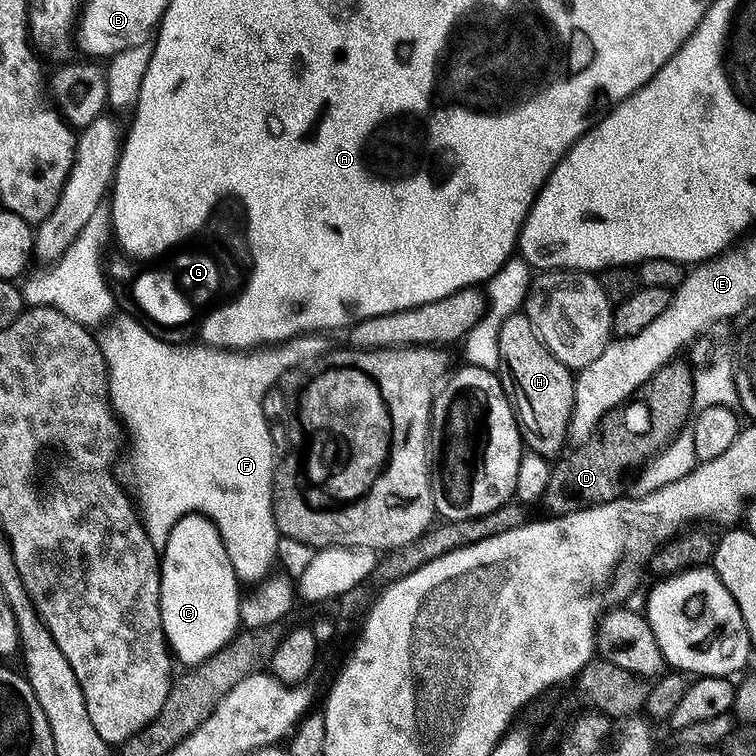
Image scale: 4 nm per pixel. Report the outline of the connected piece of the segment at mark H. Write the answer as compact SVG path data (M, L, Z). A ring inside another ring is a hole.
M518 311L512 317L506 318L502 324L501 333L498 334L498 350L503 371L508 371L506 376L506 388L518 409L519 419L523 427L527 429L523 433L522 440L531 451L545 458L556 458L565 451L564 439L567 441L572 426L572 411L574 410L574 394L576 393L576 378L573 369L568 368L538 338L530 318L523 311Z

